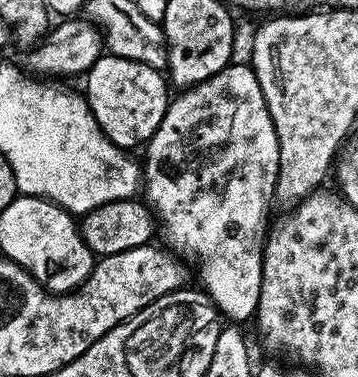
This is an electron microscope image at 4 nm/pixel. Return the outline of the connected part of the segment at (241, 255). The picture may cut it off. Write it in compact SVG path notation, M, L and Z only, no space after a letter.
M235 62L230 65L231 80L206 80L180 91L179 97L168 103L161 126L157 126L145 144L146 203L151 205L162 227L163 224L167 227L166 243L180 257L192 256L199 262L202 291L231 322L247 320L250 316L252 319L256 315L263 285L267 211L273 208L279 178L279 135L273 126L261 86L255 81L254 71L243 64Z

